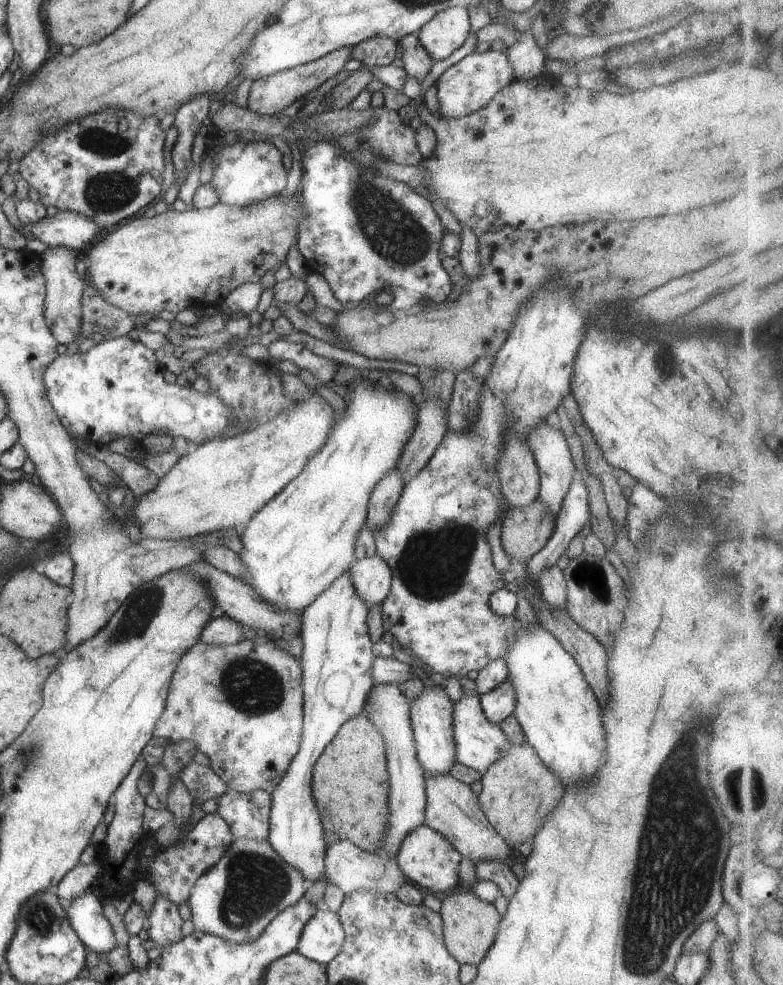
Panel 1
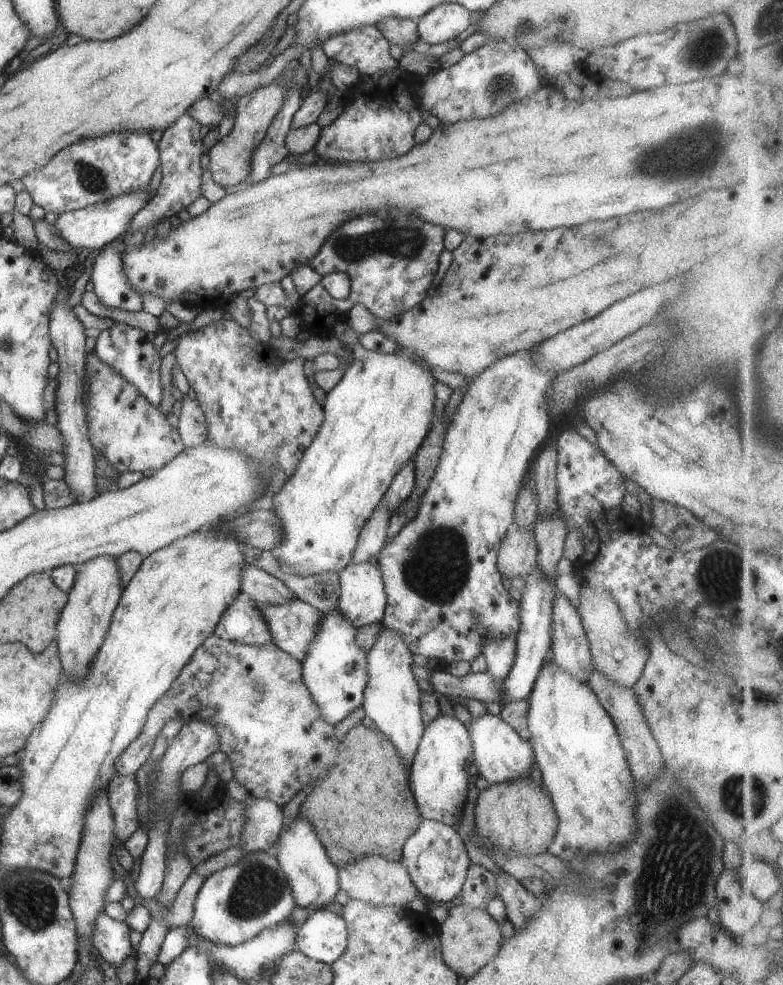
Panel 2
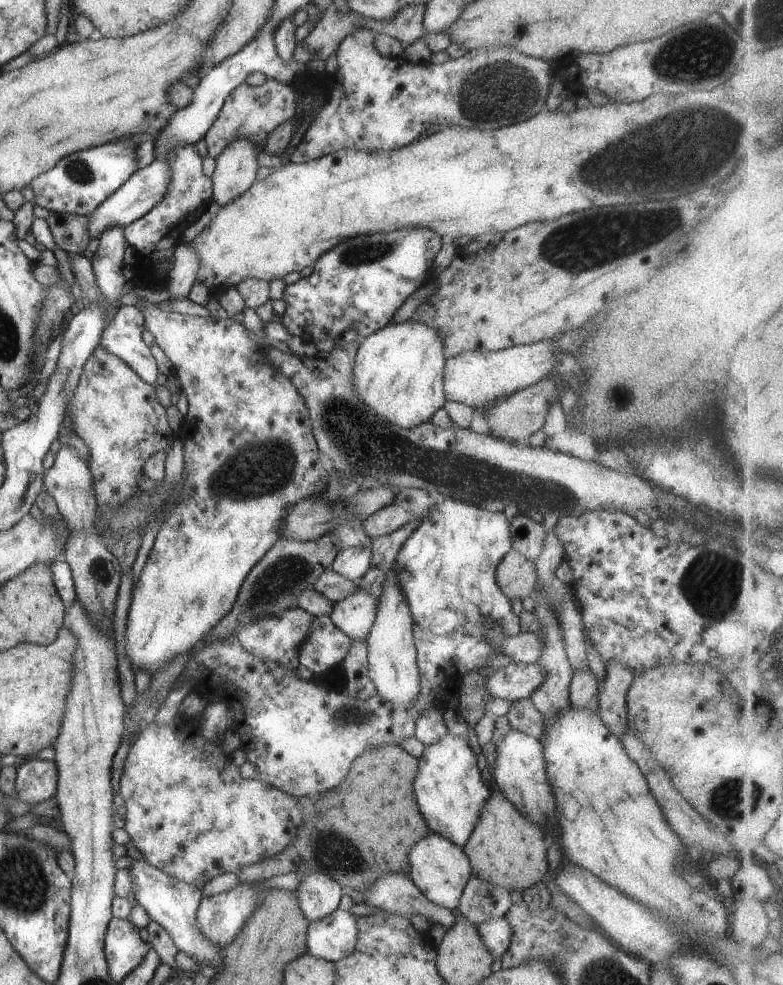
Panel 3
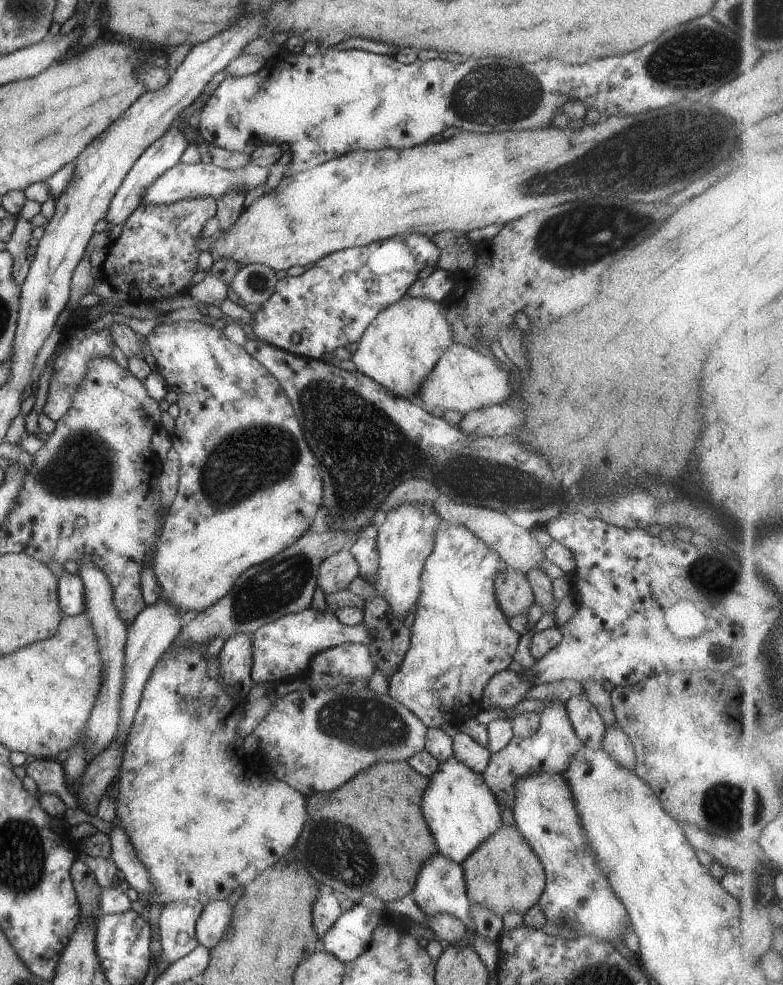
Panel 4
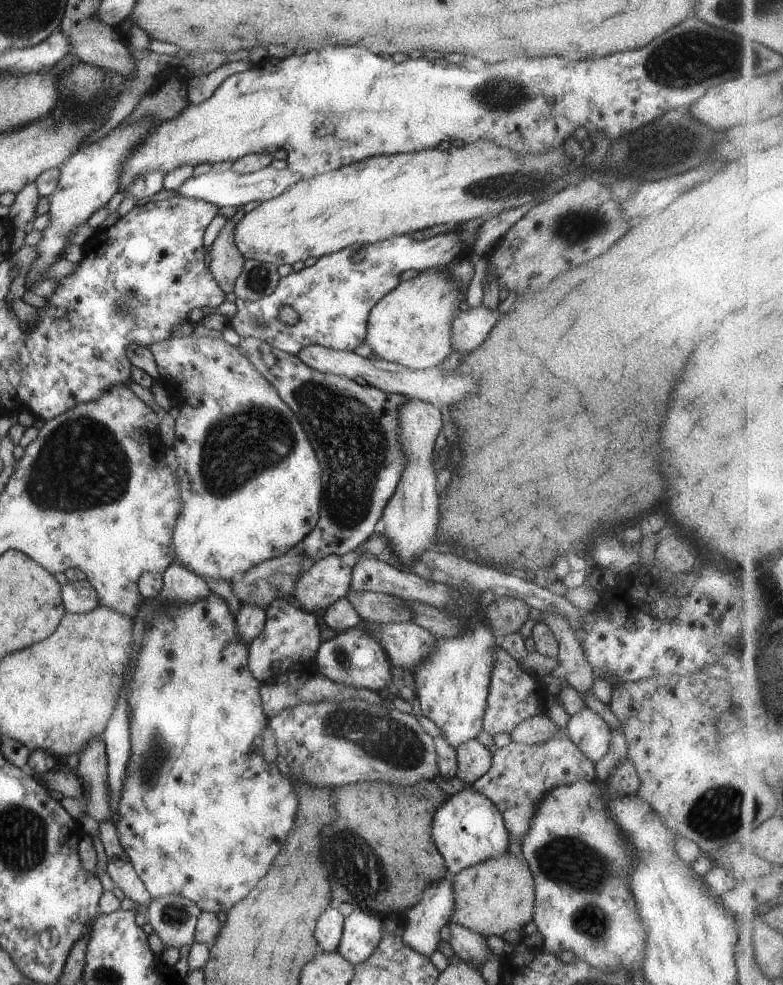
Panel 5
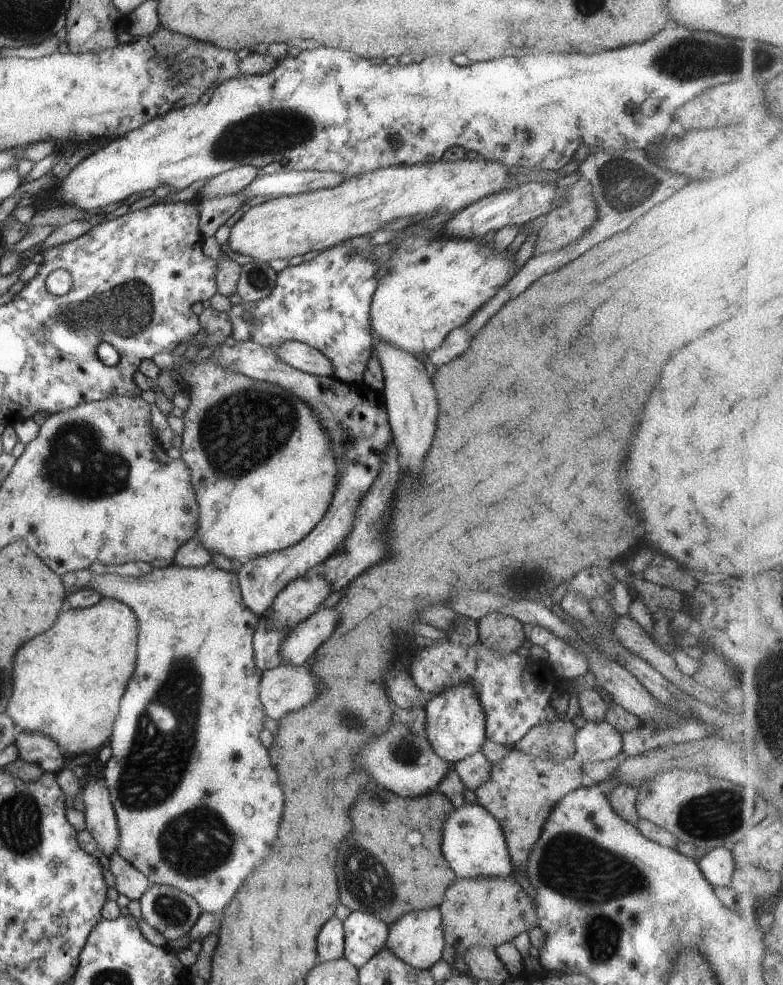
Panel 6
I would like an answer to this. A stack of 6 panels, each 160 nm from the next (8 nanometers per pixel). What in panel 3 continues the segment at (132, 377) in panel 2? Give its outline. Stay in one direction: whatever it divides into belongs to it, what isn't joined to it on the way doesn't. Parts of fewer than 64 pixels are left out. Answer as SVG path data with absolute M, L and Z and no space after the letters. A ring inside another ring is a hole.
M122 305L114 315L113 321L103 330L100 345L109 353L123 360L144 382L157 386L158 368L156 367L156 360L150 353L150 348L144 343L144 327L143 313L134 305Z

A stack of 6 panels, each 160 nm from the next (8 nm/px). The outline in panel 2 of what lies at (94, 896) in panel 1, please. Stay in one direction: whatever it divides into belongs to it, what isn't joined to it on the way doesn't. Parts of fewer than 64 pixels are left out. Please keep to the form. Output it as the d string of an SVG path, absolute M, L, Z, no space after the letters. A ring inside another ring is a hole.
M103 909L94 922L92 946L107 963L118 968L133 954L130 933L131 929L125 922L109 918Z

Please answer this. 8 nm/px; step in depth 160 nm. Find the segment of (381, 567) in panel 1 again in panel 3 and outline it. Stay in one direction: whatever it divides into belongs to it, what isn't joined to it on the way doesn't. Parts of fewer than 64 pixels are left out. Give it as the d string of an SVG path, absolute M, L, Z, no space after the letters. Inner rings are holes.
M357 582L357 589L350 596L335 602L330 617L348 638L364 643L374 624L378 603L379 599L373 598Z

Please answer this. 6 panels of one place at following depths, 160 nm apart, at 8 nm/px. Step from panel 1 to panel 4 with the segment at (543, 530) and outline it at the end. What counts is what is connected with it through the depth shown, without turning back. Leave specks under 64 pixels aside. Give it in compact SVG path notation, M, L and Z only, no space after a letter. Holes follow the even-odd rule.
M507 567L506 572L494 577L495 600L508 619L527 615L535 604L532 587L526 574L518 569Z

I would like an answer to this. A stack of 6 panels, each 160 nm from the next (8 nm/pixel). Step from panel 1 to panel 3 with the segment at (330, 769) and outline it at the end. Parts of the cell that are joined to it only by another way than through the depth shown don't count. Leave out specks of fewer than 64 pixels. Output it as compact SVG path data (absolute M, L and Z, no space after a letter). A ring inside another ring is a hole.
M385 745L384 747L364 751L362 755L354 759L354 764L352 764L352 768L350 768L350 772L348 772L348 776L346 776L344 784L340 784L338 788L334 788L334 790L330 790L330 792L324 792L324 794L320 794L320 796L305 796L298 800L299 808L302 809L302 812L304 813L305 821L299 828L299 831L294 835L294 842L291 842L280 854L274 857L274 872L276 872L276 874L288 874L290 872L297 872L298 870L319 873L323 872L326 876L335 880L340 886L343 886L348 890L354 888L360 892L369 889L384 873L396 873L408 876L410 868L409 850L420 839L423 839L430 834L426 821L424 820L422 813L419 811L415 799L415 790L413 789L413 782L418 774L418 767L419 764L417 759L398 745ZM356 802L362 802L362 804L358 804L360 808L364 806L364 814L362 814L362 818L366 818L366 816L368 816L368 820L364 820L364 822L370 822L370 824L350 824L350 804L356 804Z

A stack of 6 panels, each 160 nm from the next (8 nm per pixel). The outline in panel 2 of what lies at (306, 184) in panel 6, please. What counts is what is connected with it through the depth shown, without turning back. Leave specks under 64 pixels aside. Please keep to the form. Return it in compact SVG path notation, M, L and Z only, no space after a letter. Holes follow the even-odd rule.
M136 190L100 204L89 205L88 207L66 212L58 216L54 228L60 236L62 242L73 248L104 249L104 246L116 241L117 238L126 230L126 226L131 224L132 218L136 216L150 200L149 190Z

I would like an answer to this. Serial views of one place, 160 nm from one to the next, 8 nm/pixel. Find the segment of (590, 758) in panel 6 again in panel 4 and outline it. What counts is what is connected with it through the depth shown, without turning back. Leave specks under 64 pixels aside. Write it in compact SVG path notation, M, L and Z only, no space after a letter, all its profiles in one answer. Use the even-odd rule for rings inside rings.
M586 695L572 697L564 703L576 736L592 750L602 749L607 728L600 713L588 697Z

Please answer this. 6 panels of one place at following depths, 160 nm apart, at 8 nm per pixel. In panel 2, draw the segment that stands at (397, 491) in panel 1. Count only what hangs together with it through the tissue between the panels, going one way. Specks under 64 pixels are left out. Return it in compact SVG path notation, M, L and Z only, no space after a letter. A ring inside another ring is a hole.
M380 500L380 504L374 508L372 516L368 518L368 522L361 529L358 546L356 546L354 554L352 554L352 562L369 562L372 556L378 555L378 552L382 550L382 546L386 544L392 512Z

